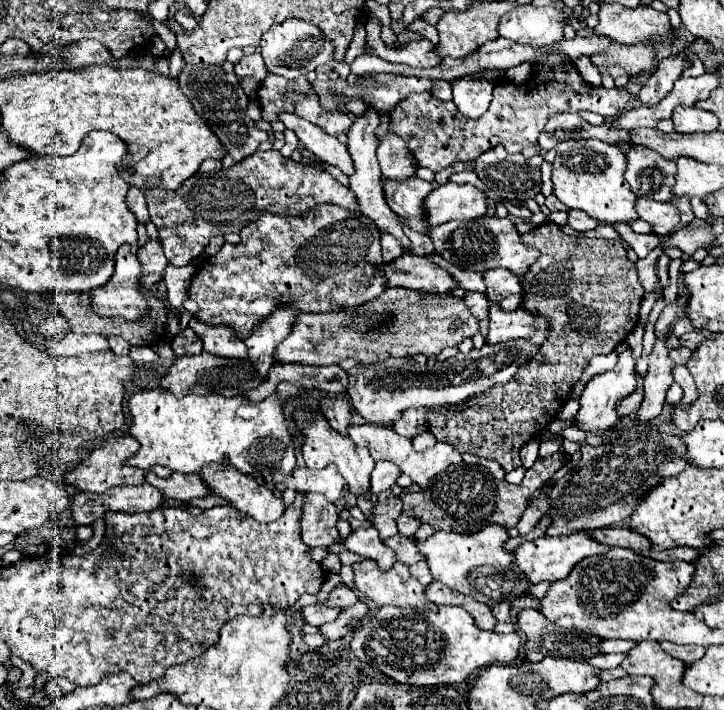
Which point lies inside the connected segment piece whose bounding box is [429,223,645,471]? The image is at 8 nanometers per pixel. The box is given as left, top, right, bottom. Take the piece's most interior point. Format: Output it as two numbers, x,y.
589,288

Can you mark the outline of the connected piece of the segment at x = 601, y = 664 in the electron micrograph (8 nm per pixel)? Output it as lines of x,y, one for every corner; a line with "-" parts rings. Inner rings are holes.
595,655
587,661
597,669
613,669
613,667
619,667
625,659
627,659
625,655

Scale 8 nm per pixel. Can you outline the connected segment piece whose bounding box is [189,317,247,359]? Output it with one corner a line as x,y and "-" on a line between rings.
195,317
189,321
189,327
197,333
197,337
203,341
203,347
209,353
219,357
235,357
235,359
247,357
247,347
233,327
229,329
229,325
221,325
221,327
203,325

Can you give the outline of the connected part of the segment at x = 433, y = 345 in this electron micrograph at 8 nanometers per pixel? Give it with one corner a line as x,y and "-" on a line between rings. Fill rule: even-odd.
389,287
377,299
373,299
357,309
349,309
349,313
337,311
337,313
301,313
301,315
297,315
293,331
275,349
275,361
277,363
305,363
305,365
337,365
339,361
355,359
357,363
379,363
389,357
415,357
419,353
429,359
429,357
439,355
447,347
459,347
459,343
463,339
473,339
477,331
479,331
479,319
473,317
471,311
465,307
465,299
453,297
453,295
423,293
423,291
413,291
413,289
405,289
405,287
-
373,313
391,313
393,321
379,325
371,333
357,333
347,327
355,315
373,315

